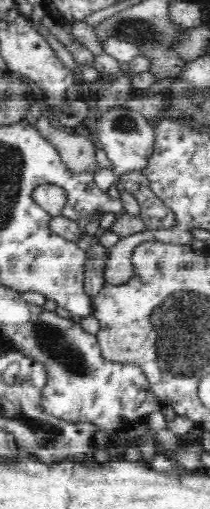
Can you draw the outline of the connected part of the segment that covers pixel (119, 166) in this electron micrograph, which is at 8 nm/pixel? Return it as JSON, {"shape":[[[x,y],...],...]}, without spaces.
{"shape":[[[120,106],[110,108],[99,114],[93,127],[98,133],[98,140],[102,144],[109,161],[114,165],[113,173],[118,178],[127,171],[141,171],[147,168],[152,154],[155,136],[154,129],[148,119],[138,111]]]}

